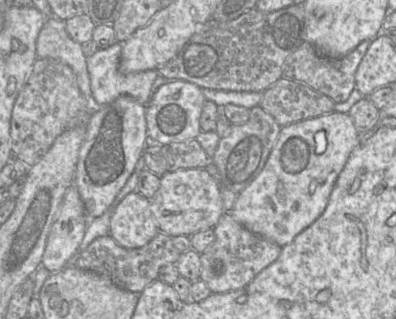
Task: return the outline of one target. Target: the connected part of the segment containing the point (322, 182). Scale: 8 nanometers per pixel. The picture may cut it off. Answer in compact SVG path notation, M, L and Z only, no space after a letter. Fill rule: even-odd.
M330 112L282 126L268 159L249 185L242 190L230 211L231 216L251 232L283 247L313 223L325 210L336 179L359 139L350 115Z

